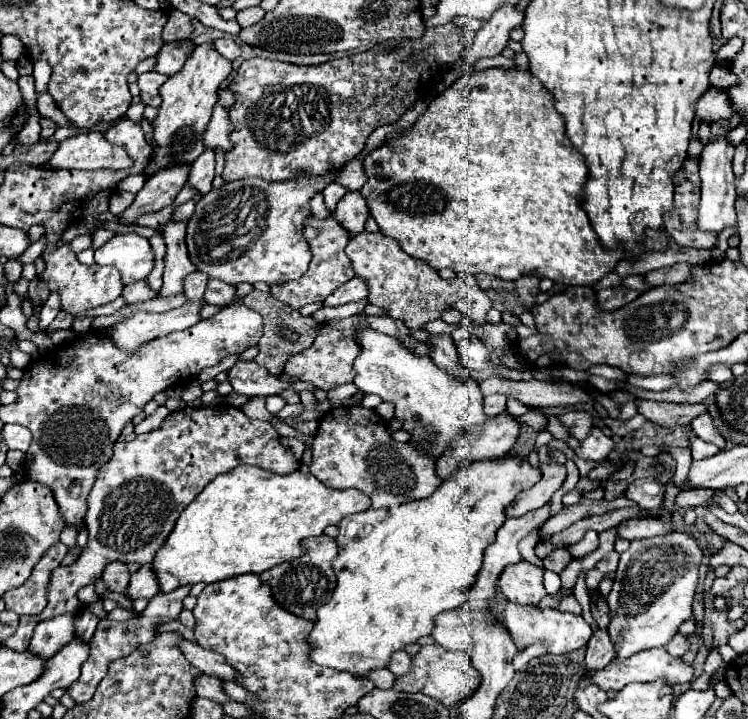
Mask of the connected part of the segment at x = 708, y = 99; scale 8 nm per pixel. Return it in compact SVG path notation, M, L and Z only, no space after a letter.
M710 87L704 97L696 103L696 117L700 121L718 121L718 119L730 119L732 117L732 105L728 99L726 89Z

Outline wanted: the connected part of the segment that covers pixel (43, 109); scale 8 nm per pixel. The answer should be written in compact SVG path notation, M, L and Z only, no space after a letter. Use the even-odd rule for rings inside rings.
M40 91L40 93L36 93L36 95L38 95L36 105L38 105L38 111L40 111L42 117L50 117L54 123L58 123L58 127L74 127L74 125L64 117L64 113L56 107L56 103L54 103L54 99L50 97L48 91Z

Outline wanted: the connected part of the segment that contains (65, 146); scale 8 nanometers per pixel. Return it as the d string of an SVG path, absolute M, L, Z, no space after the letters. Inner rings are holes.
M100 133L90 135L76 135L58 145L58 151L48 161L48 167L62 167L62 169L84 169L84 171L96 171L96 169L128 169L134 161L128 157L128 153L110 143Z

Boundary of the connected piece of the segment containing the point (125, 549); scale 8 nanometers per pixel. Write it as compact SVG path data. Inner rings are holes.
M216 405L216 407L200 407L200 409L186 407L186 409L180 409L180 411L172 411L162 421L162 425L158 429L154 429L150 433L144 433L144 435L138 435L134 441L116 441L112 459L106 465L100 467L96 483L94 483L94 487L88 495L88 511L86 511L86 517L84 517L84 525L88 527L90 537L88 537L86 549L82 551L82 555L76 563L60 565L58 569L52 571L50 585L48 585L48 591L46 591L48 605L38 615L22 615L16 633L10 635L4 641L4 645L14 649L14 651L26 651L28 645L30 645L34 627L40 621L52 619L52 617L62 615L62 613L78 611L80 609L80 603L76 601L78 589L82 589L86 585L92 585L96 579L100 579L106 563L112 563L112 561L140 563L140 565L152 563L154 555L164 547L164 543L166 543L170 531L174 529L176 519L180 517L180 513L198 497L198 493L216 475L232 471L240 463L256 465L260 469L280 473L280 475L292 473L300 467L300 463L296 461L292 451L280 443L280 435L276 433L276 429L270 423L254 421L232 405Z

